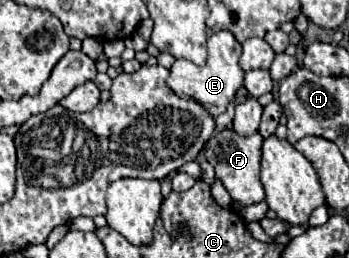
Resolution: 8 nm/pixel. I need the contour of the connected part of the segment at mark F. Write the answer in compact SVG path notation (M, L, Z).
M227 127L219 133L213 133L213 137L205 145L205 159L213 165L217 179L223 181L231 199L241 207L251 205L251 203L259 203L265 199L265 191L259 181L261 143L263 143L263 137L259 131L253 135L247 135L247 137L239 137L239 133L233 131L233 127Z

